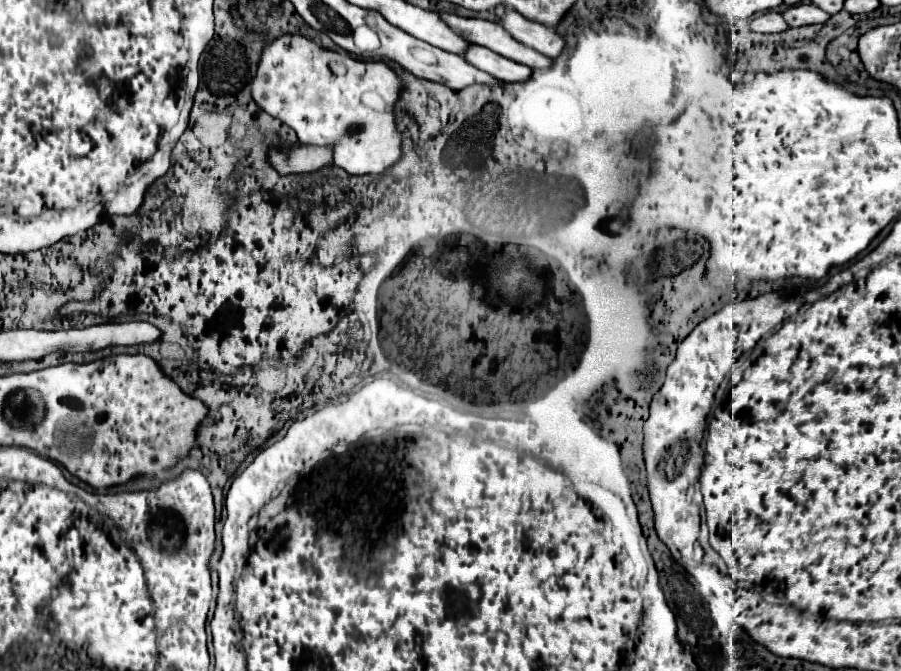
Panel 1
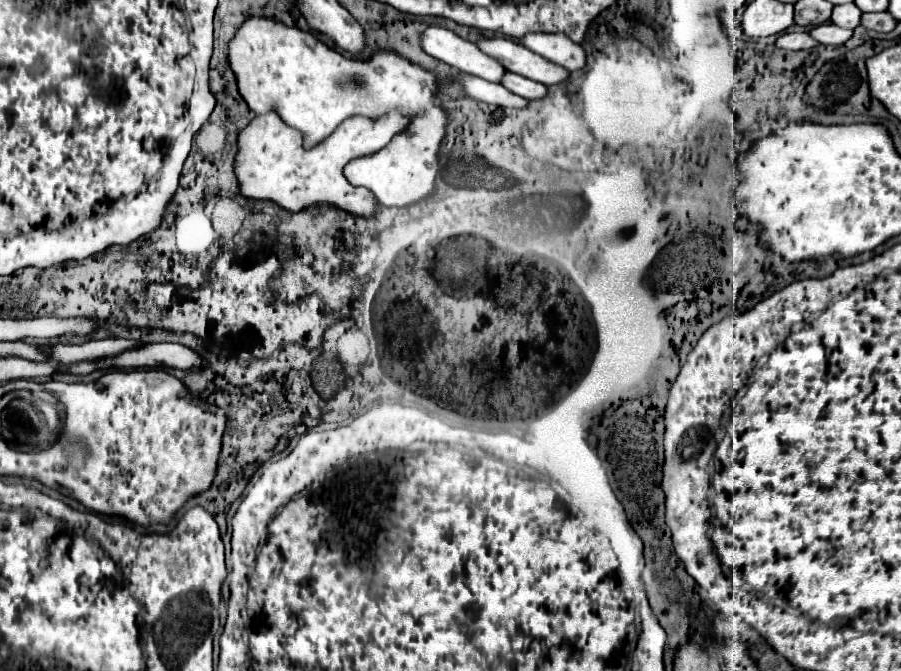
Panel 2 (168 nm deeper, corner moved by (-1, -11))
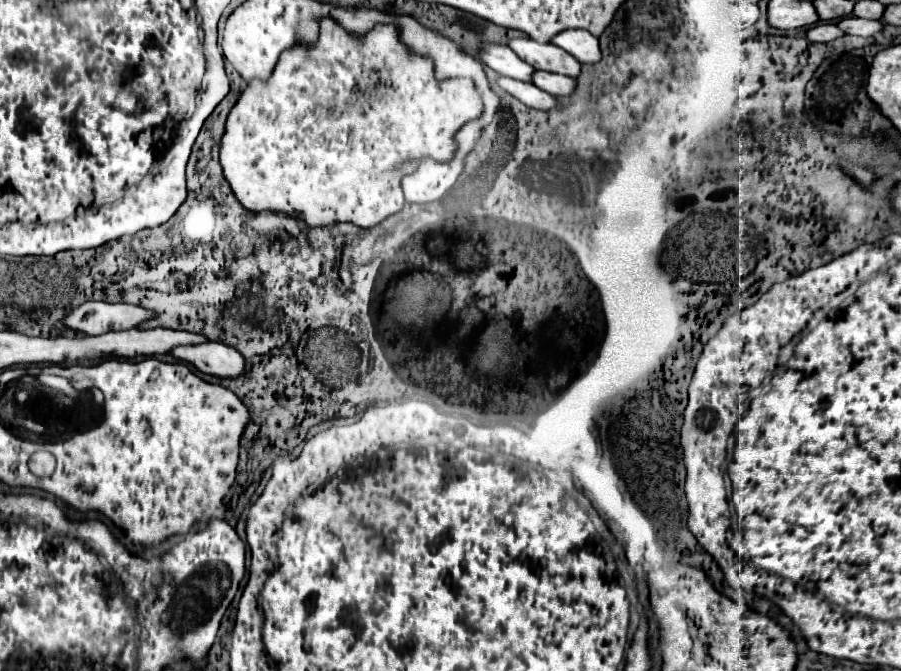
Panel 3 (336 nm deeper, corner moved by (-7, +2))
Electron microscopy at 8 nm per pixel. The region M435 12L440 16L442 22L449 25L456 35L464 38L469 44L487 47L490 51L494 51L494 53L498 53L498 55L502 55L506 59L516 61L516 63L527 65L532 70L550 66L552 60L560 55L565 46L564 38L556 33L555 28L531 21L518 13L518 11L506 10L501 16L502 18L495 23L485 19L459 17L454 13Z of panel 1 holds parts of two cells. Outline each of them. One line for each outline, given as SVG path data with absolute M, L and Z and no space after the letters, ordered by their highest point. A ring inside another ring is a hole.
M506 10L501 17L499 22L504 30L526 47L531 47L552 60L563 51L564 38L556 33L555 28L531 21L514 10Z
M435 12L440 16L442 22L449 25L456 35L464 38L469 44L487 47L490 51L516 61L516 63L527 65L532 70L546 68L552 62L550 57L545 57L535 49L516 41L510 33L504 30L499 21L493 23L485 19L459 17L454 13Z

